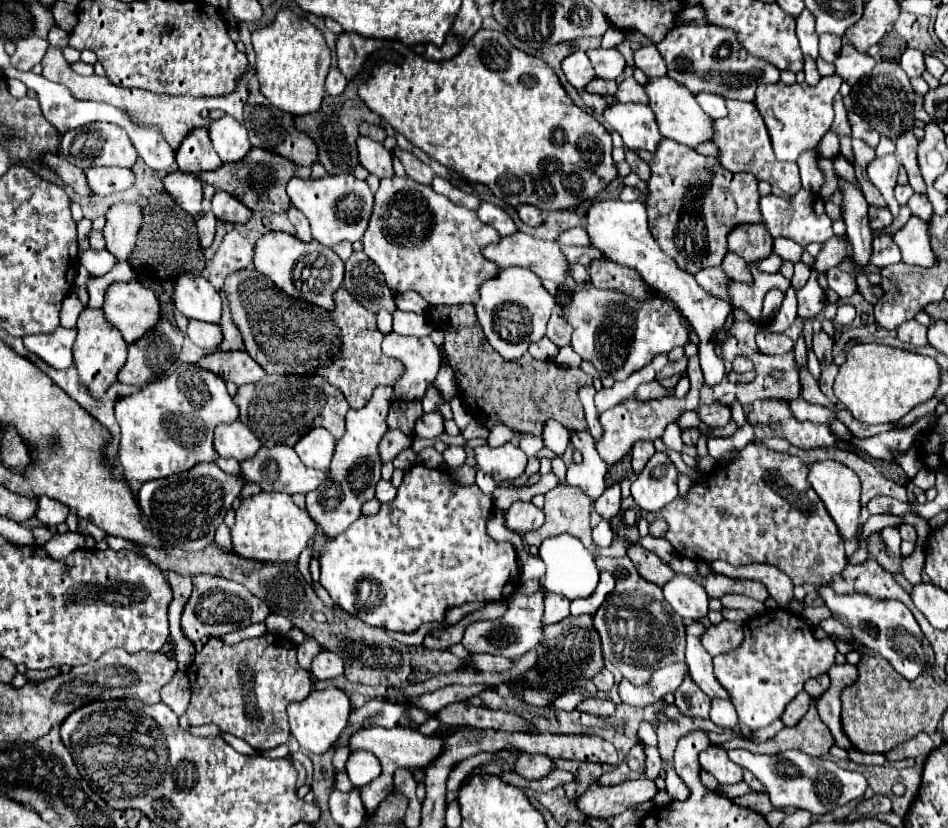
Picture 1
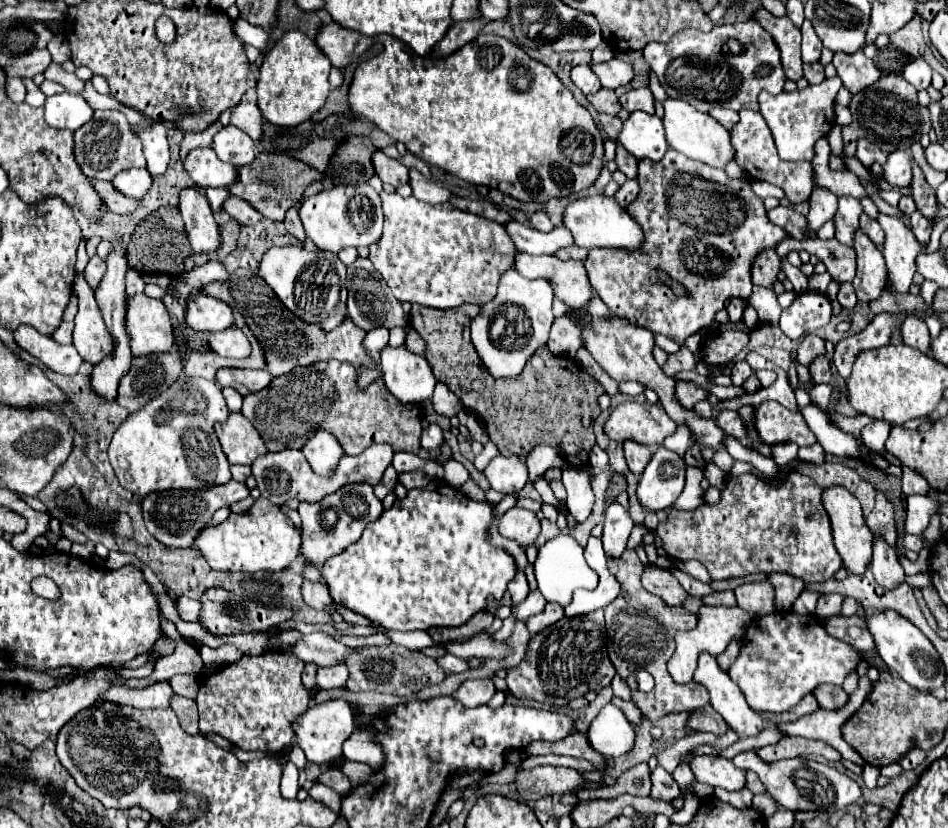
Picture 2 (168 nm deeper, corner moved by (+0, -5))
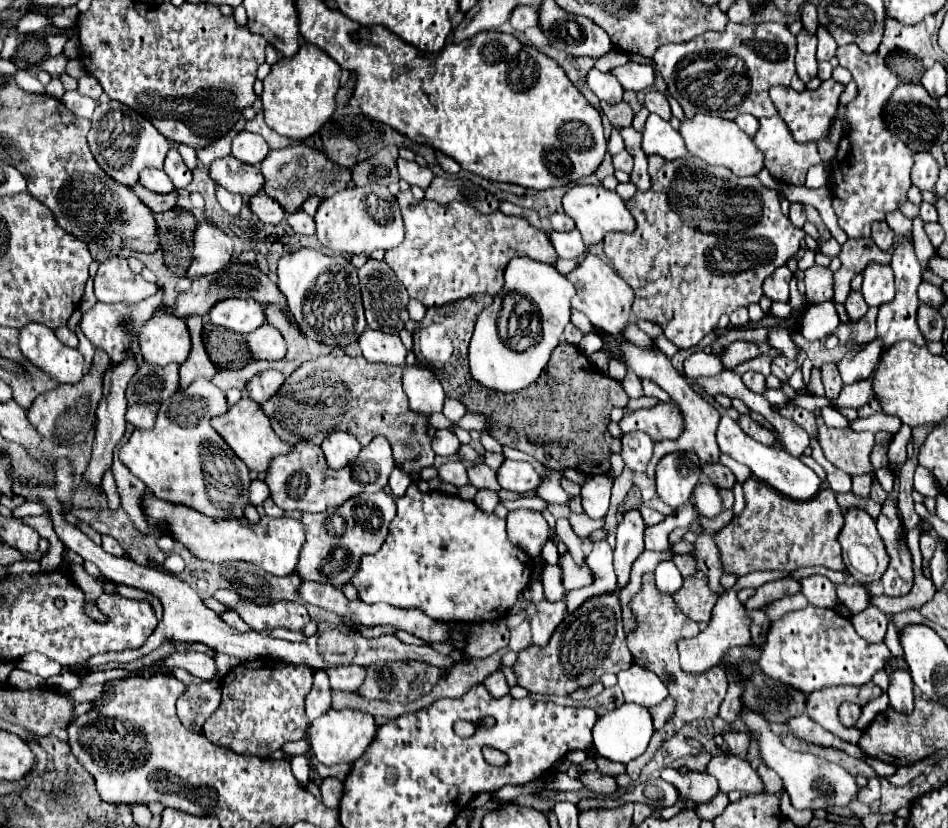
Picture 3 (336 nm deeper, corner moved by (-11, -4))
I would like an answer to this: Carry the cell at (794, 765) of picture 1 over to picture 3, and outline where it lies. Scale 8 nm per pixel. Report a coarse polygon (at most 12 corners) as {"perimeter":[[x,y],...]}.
{"perimeter":[[743,708],[761,758],[795,808],[847,806],[853,774],[811,752],[791,752],[769,722]]}

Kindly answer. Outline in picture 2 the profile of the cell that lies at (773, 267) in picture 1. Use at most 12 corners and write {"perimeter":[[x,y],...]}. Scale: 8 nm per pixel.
{"perimeter":[[786,259],[782,271],[792,281],[796,293],[808,289],[808,277]]}

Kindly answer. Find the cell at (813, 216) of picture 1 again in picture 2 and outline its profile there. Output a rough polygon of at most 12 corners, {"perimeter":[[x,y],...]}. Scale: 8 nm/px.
{"perimeter":[[778,205],[767,212],[788,237],[806,241],[812,231],[807,218]]}

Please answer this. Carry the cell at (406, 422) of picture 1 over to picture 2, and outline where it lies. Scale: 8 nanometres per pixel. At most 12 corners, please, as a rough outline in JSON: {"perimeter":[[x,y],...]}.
{"perimeter":[[312,363],[244,397],[268,451],[320,429],[348,455],[418,453],[420,407]]}

